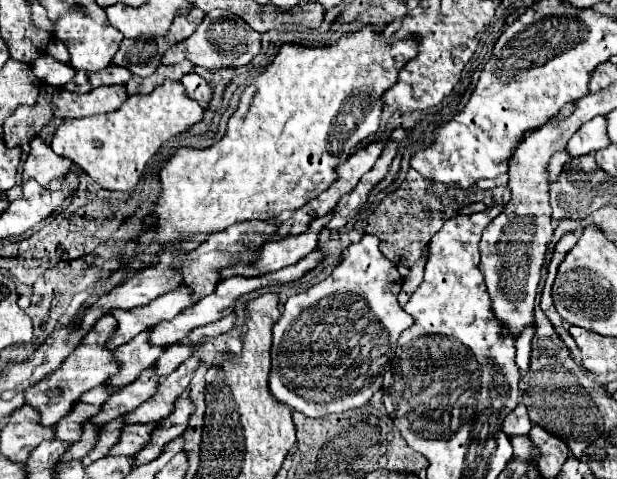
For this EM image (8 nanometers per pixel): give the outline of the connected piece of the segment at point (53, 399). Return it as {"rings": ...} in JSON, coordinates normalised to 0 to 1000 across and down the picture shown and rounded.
{"rings":[[[167,660],[157,672],[157,681],[141,697],[141,706],[135,710],[135,718],[125,722],[112,739],[112,747],[96,764],[92,777],[86,777],[79,789],[73,789],[70,797],[63,797],[50,814],[44,814],[41,831],[44,831],[44,839],[53,852],[63,856],[70,889],[89,889],[99,873],[105,873],[109,864],[118,860],[118,852],[128,839],[128,831],[131,831],[135,818],[141,818],[141,814],[147,814],[154,806],[170,802],[177,789],[183,789],[193,777],[193,756],[183,743],[183,735],[173,727],[173,714],[186,697],[186,681],[190,681],[190,672],[186,672],[183,660]]]}

